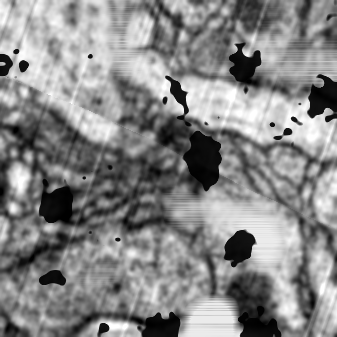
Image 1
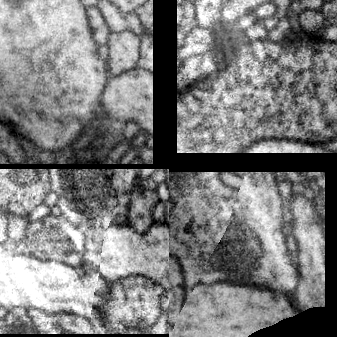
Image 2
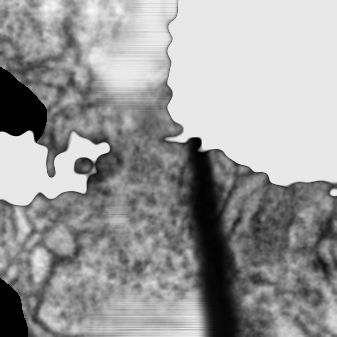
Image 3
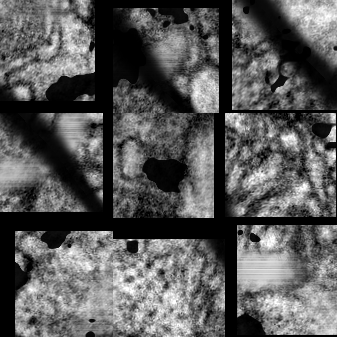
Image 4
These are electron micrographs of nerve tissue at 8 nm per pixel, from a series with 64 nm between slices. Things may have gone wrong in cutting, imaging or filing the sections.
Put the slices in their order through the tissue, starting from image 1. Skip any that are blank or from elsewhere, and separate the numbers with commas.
1, 2, 3, 4

